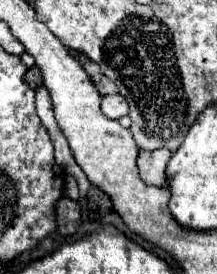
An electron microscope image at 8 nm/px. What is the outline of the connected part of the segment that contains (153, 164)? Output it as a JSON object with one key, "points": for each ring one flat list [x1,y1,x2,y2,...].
{"points":[[168,149,140,151,140,155,138,155,140,179,144,179,144,183,148,183,148,185,162,187,164,185,164,171,166,171,168,159,170,159,170,151]]}

